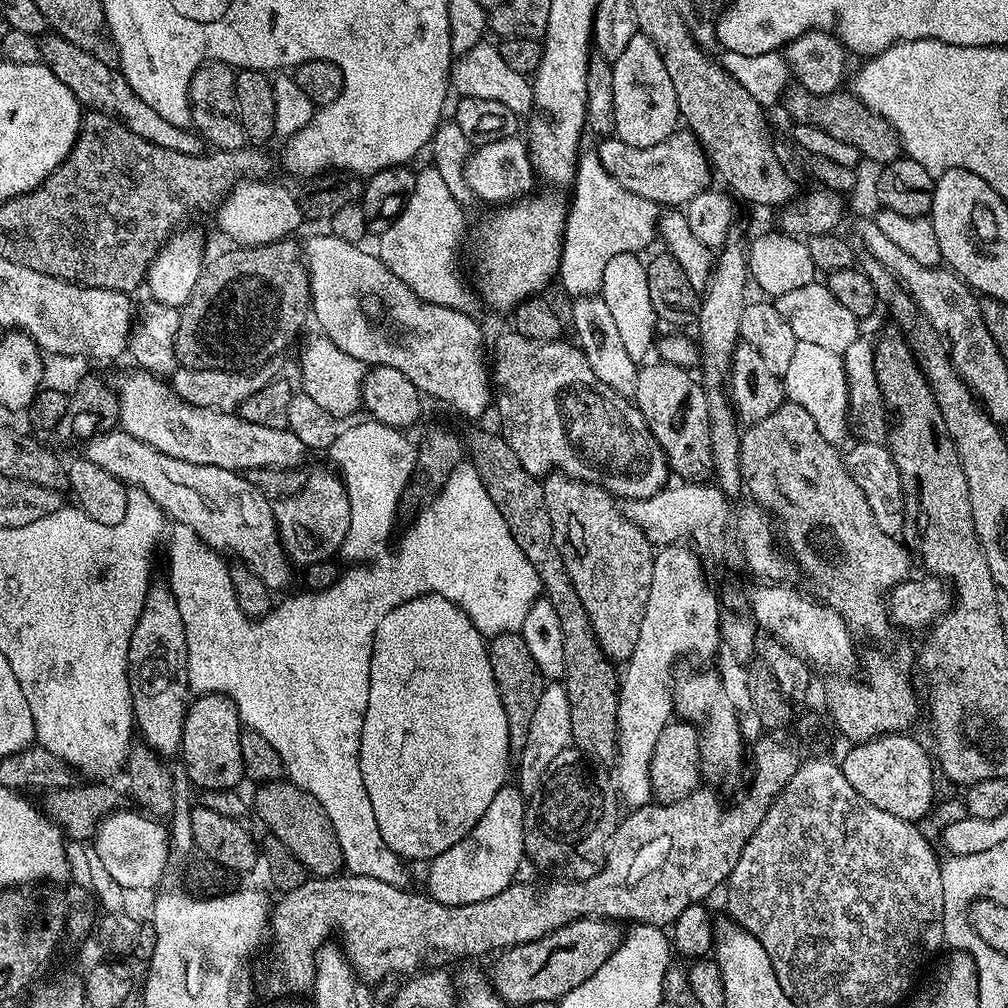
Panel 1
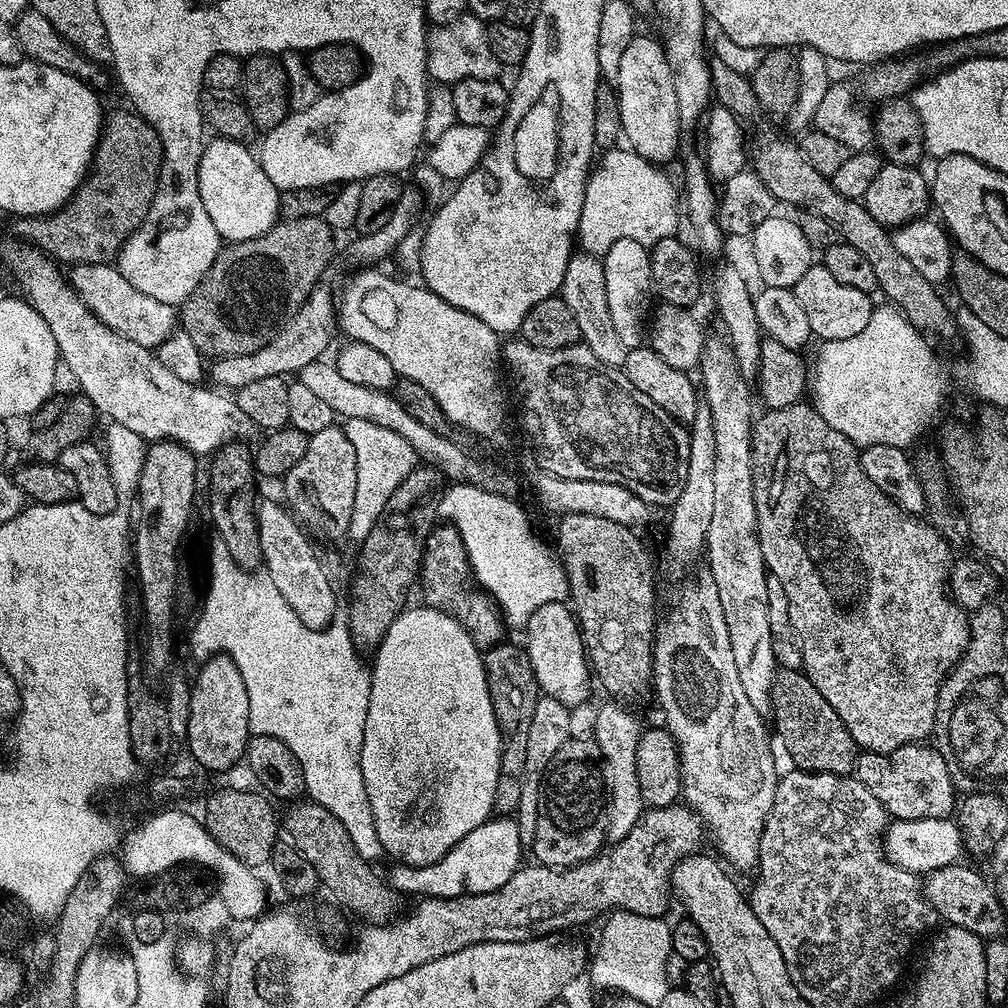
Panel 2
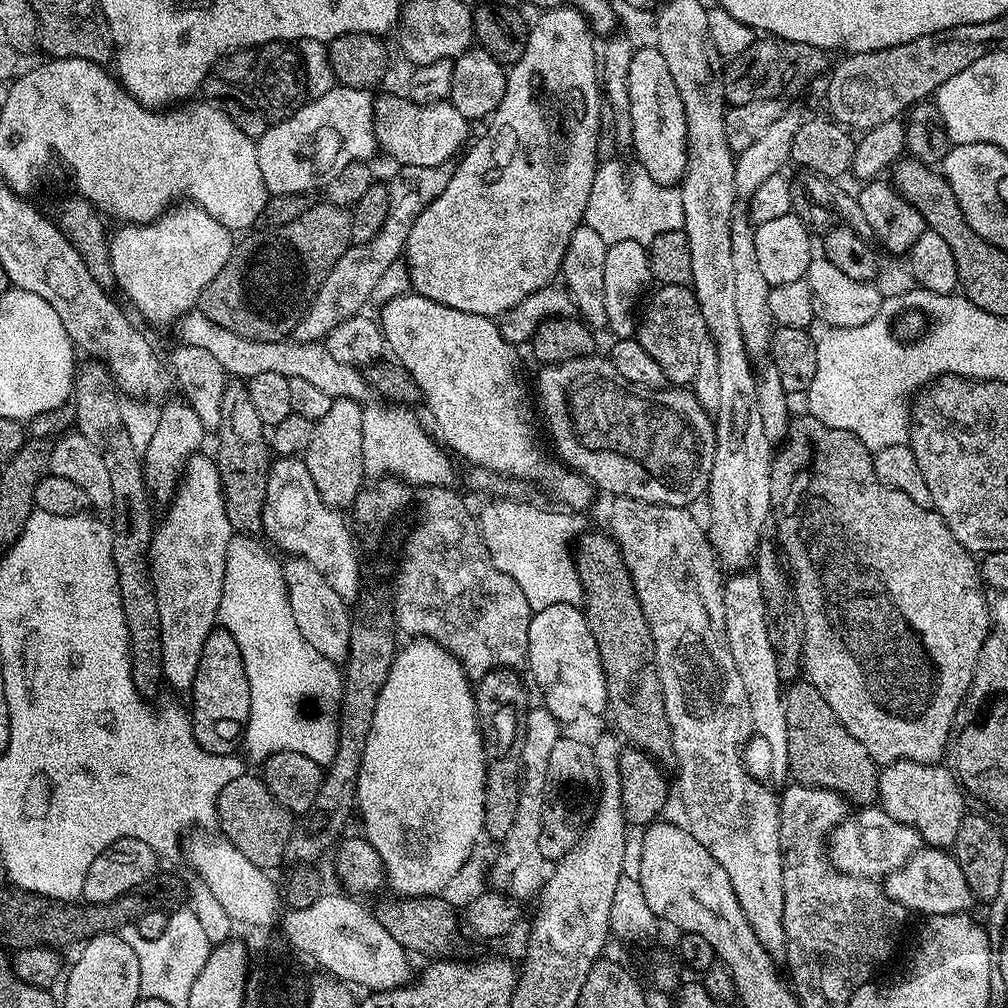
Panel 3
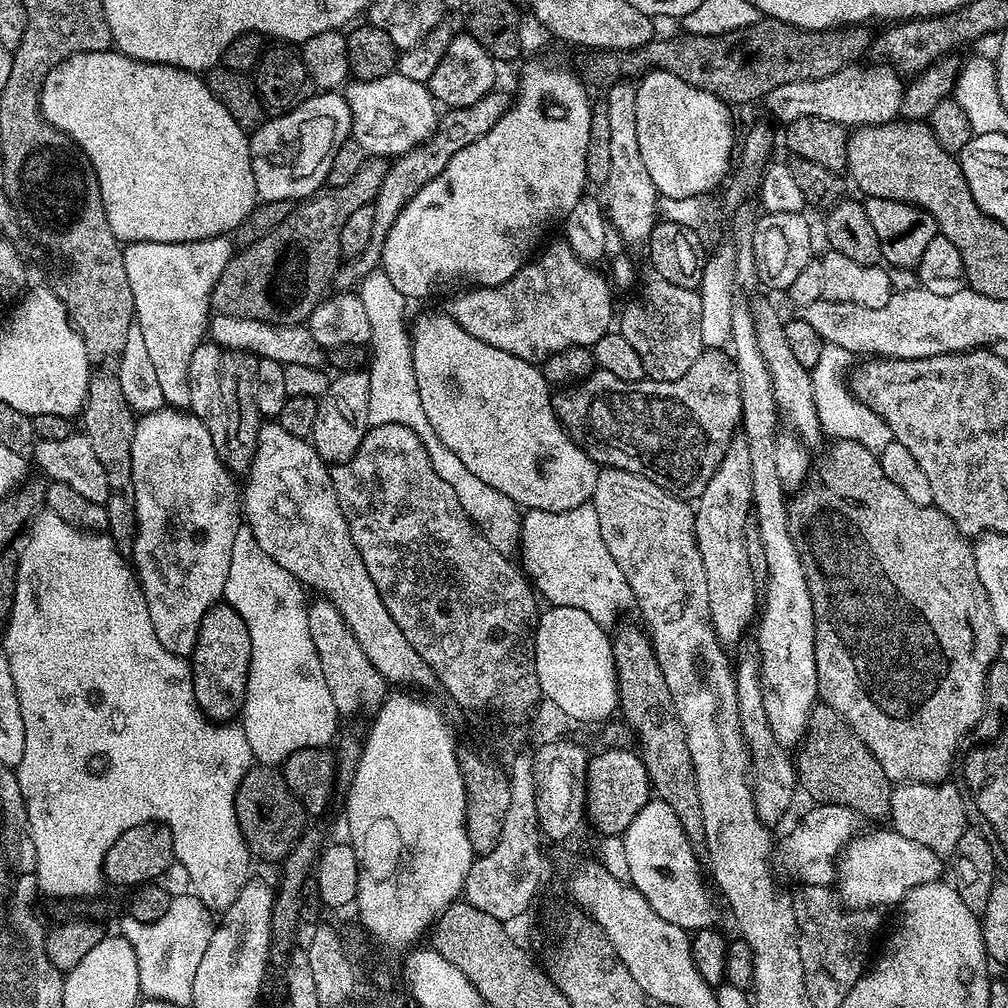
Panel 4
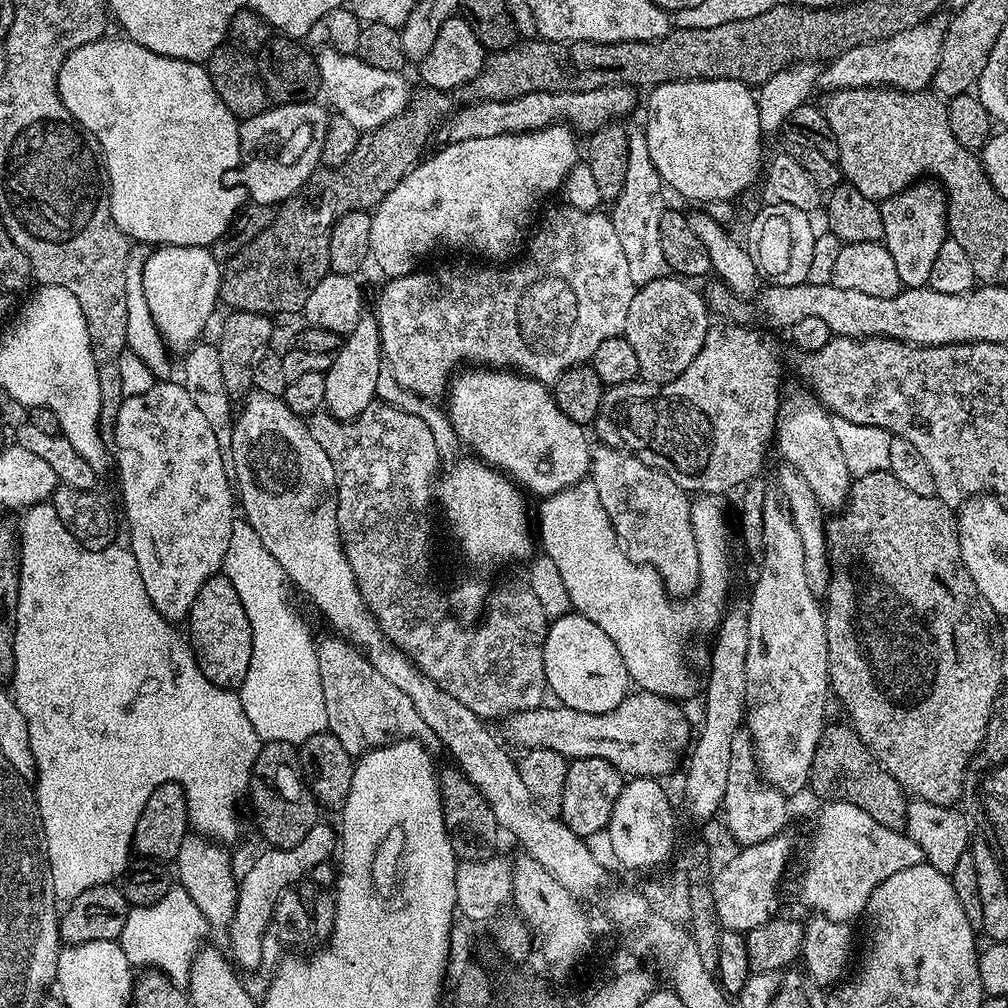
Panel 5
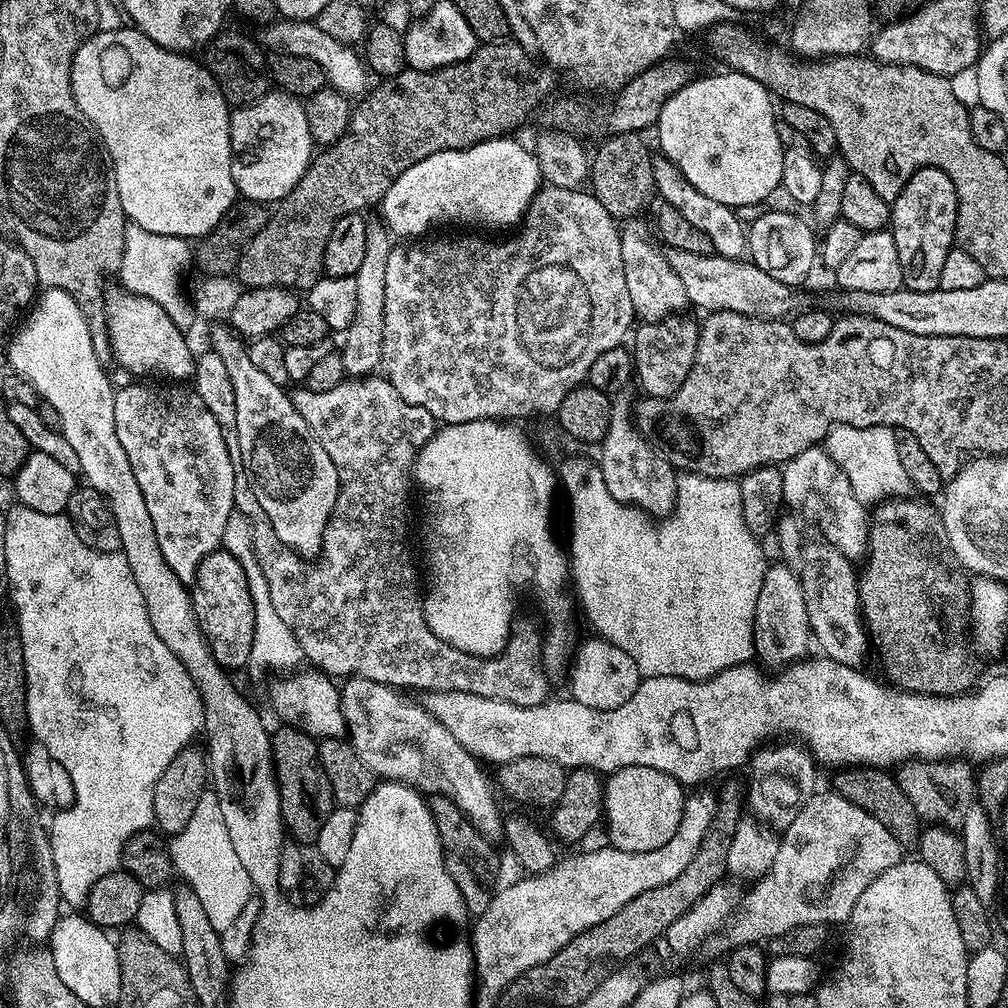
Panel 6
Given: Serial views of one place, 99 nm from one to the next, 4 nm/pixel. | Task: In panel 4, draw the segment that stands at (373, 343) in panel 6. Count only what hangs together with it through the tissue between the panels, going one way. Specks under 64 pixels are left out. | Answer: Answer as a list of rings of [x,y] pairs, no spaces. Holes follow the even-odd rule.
[[[367,371],[341,372],[329,379],[328,389],[318,400],[318,414],[310,437],[310,443],[316,447],[325,464],[335,466],[352,459],[370,429],[367,418],[369,399],[370,378]]]

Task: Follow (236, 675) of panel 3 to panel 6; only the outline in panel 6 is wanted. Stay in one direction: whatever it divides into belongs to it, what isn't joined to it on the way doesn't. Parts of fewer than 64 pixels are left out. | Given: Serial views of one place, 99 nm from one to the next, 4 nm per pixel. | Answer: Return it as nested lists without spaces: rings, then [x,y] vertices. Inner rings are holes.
[[[223,550],[206,554],[190,585],[190,595],[198,626],[220,667],[225,670],[245,667],[254,642],[254,602],[238,558]]]

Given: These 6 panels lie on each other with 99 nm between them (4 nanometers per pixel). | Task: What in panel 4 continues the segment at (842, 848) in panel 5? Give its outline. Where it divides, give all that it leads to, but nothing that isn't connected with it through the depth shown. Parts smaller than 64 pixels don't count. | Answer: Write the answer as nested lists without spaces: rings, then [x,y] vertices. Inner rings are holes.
[[[885,830],[885,832],[872,832],[865,840],[860,839],[853,839],[851,844],[846,845],[838,860],[838,885],[840,884],[838,896],[847,907],[880,910],[883,909],[883,904],[896,906],[903,901],[910,890],[941,879],[941,857],[936,856],[934,850],[926,850],[926,846],[918,846],[918,842],[910,842],[910,838],[902,838],[902,834]]]

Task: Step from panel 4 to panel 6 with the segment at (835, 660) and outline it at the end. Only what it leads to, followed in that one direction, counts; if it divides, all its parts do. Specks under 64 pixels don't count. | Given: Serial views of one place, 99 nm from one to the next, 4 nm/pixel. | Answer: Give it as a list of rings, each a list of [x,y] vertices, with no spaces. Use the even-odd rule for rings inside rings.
[[[889,498],[871,509],[868,565],[858,572],[860,614],[870,636],[876,639],[876,652],[889,685],[933,696],[964,694],[973,687],[972,656],[968,653],[970,644],[966,639],[970,582],[964,578],[965,573],[958,567],[944,539],[944,523],[940,521],[939,511],[933,505],[931,508],[927,499],[912,499]],[[912,758],[901,763],[895,769],[896,781],[900,784],[902,794],[910,798],[921,821],[932,826],[943,826],[959,830],[964,824],[968,805],[974,800],[974,768],[964,758],[917,759]]]

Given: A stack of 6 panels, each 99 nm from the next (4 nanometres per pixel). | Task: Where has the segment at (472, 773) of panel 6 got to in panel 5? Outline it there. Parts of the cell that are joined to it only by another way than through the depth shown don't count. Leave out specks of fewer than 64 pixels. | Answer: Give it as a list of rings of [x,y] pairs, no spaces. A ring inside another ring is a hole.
[[[331,634],[316,646],[316,657],[322,678],[322,698],[326,698],[327,731],[342,742],[342,747],[353,758],[365,752],[373,752],[393,740],[420,738],[428,732],[422,714],[414,708],[414,702],[393,686],[389,680],[369,662],[367,656],[355,644]]]

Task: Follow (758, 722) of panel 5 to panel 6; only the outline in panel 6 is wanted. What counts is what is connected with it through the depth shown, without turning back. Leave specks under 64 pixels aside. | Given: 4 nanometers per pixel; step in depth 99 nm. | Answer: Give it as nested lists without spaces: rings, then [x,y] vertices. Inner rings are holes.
[[[769,563],[765,567],[762,584],[758,590],[758,600],[752,623],[752,646],[755,659],[761,665],[787,666],[793,662],[799,662],[809,655],[808,642],[810,646],[806,604],[803,601],[799,578],[785,563]],[[769,743],[767,746],[757,747],[751,753],[750,763],[747,765],[747,768],[749,767],[747,807],[748,804],[752,807],[751,815],[755,819],[776,830],[787,830],[790,822],[794,822],[800,807],[817,787],[817,785],[815,786],[817,761],[812,759],[811,752],[803,743],[795,743]],[[768,746],[769,748],[764,748]],[[751,762],[752,765],[750,765]]]

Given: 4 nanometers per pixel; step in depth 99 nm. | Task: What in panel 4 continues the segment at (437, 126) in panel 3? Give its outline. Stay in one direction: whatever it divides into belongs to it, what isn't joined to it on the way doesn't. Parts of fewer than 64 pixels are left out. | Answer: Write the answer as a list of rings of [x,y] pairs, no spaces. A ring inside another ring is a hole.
[[[397,72],[380,79],[351,81],[342,96],[351,110],[351,139],[372,158],[395,158],[409,152],[427,141],[439,123],[438,105],[427,85]]]

